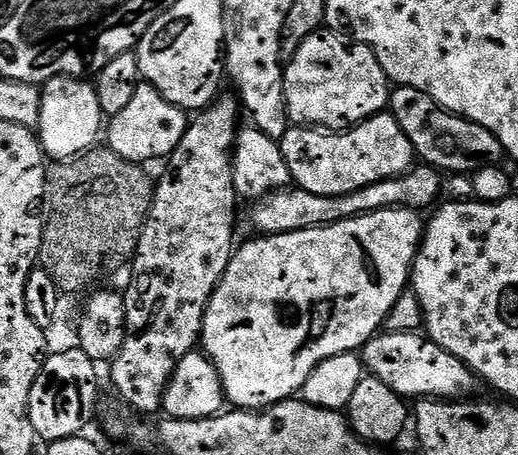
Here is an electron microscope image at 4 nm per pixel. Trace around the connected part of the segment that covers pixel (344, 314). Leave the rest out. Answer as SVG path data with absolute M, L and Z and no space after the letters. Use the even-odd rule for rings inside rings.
M373 210L370 214L360 214L356 218L347 218L338 224L319 226L309 230L299 230L289 234L266 234L256 236L253 242L233 253L230 264L224 273L224 279L218 283L212 299L208 301L204 317L204 332L202 335L202 350L214 364L218 376L222 380L224 397L233 407L241 410L264 410L279 402L299 395L304 389L306 380L322 360L339 354L351 354L363 351L364 345L376 334L385 329L385 322L391 310L400 297L406 294L412 277L412 261L420 250L420 242L424 239L426 222L415 210Z

